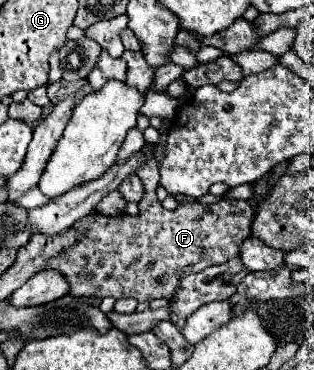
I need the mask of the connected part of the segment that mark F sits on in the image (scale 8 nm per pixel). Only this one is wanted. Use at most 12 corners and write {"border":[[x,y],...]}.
{"border":[[156,198],[90,214],[50,260],[70,294],[172,298],[184,276],[238,256],[246,200]]}

